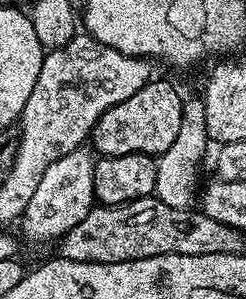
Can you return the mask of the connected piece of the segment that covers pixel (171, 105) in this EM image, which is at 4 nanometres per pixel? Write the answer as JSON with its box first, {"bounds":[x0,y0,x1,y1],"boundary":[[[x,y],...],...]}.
{"bounds":[89,79,184,158],"boundary":[[[152,79],[133,98],[117,102],[93,126],[89,144],[100,157],[124,156],[125,154],[145,154],[158,158],[172,145],[181,125],[184,97],[167,80]]]}

